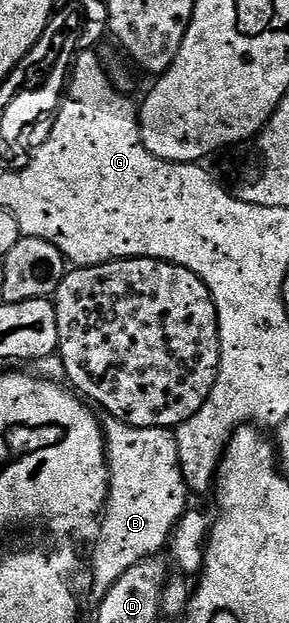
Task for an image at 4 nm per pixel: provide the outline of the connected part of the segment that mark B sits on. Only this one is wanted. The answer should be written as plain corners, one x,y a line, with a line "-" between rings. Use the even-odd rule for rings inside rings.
103,418
103,431
106,441
106,463
109,465
109,497
103,508
100,537
90,559
90,605
97,607
100,601
115,585
120,577
140,561
155,558
169,544
174,527
188,509
190,490
184,481
182,462
179,459
179,446
176,445
174,431
165,427
136,427
116,418

